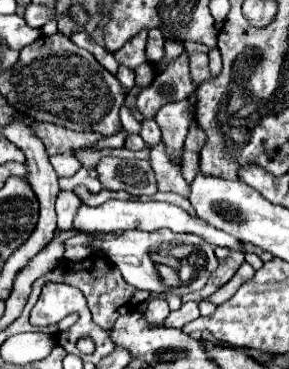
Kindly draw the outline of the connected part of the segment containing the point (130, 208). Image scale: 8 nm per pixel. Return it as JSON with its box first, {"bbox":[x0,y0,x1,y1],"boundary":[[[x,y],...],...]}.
{"bbox":[74,200,244,250],"boundary":[[[108,200],[102,206],[90,208],[82,204],[74,216],[74,226],[82,232],[94,232],[94,234],[104,234],[104,232],[124,232],[124,230],[160,230],[160,228],[170,228],[174,232],[186,232],[186,234],[196,234],[202,240],[206,240],[212,246],[226,246],[230,250],[244,250],[242,244],[236,238],[230,238],[228,234],[208,226],[204,220],[190,216],[186,210],[168,204],[168,202],[140,202],[140,200]]]}

